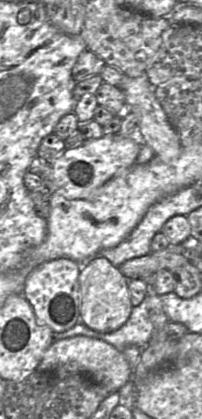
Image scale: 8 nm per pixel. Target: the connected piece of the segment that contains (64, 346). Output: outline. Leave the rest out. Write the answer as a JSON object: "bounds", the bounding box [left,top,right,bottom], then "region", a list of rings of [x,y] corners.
{"bounds":[36,335,133,394],"region":[[[77,335],[54,341],[45,351],[36,371],[52,372],[58,366],[77,366],[92,381],[103,387],[109,394],[132,381],[133,370],[124,353],[111,344],[97,338]]]}

